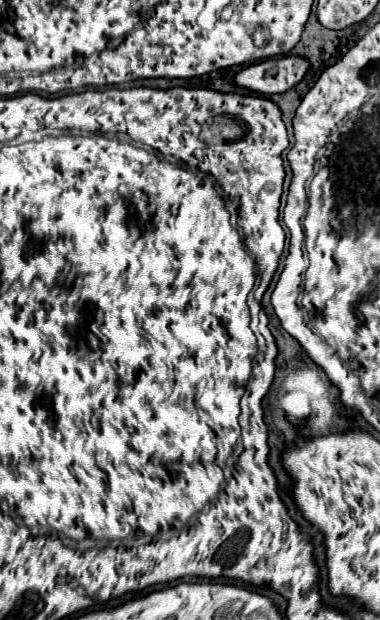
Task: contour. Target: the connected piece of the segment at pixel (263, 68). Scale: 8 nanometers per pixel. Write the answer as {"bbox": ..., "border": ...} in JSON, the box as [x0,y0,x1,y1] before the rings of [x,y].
{"bbox":[233,56,309,94],"border":[[[301,56],[271,58],[251,64],[233,76],[233,84],[259,94],[283,94],[293,88],[309,70],[309,62]]]}

